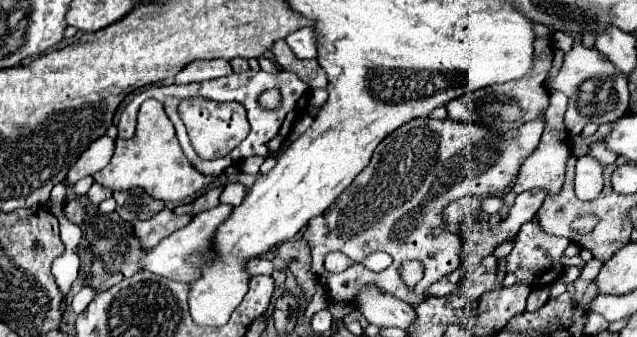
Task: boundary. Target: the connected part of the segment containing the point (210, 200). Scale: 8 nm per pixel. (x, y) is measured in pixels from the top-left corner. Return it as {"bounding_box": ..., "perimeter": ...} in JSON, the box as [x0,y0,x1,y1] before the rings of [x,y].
{"bounding_box":[175,187,223,215],"perimeter":[[[213,187],[213,189],[209,189],[207,193],[203,193],[201,197],[197,197],[195,201],[191,201],[191,203],[183,203],[183,205],[179,205],[179,207],[175,207],[175,213],[177,215],[183,215],[183,213],[201,213],[201,211],[205,211],[205,209],[211,209],[211,207],[215,207],[215,205],[219,205],[219,195],[221,195],[221,191],[223,191],[223,187]]]}

